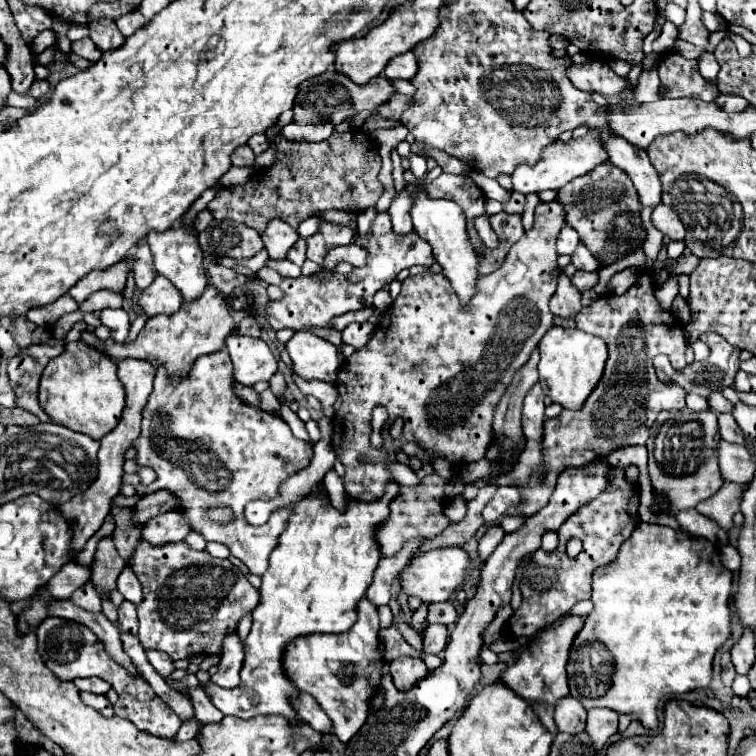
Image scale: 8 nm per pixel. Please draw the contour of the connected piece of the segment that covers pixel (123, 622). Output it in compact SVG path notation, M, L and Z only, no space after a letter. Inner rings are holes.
M124 600L118 608L118 622L120 622L120 628L126 630L126 632L132 632L136 634L138 632L138 618L136 618L136 606L128 600Z

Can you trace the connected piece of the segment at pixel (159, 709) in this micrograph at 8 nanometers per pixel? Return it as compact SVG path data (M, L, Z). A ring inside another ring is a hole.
M48 616L40 622L38 630L38 650L46 662L46 666L60 678L60 680L74 680L74 678L88 678L88 676L98 676L112 684L112 688L118 692L118 702L114 704L114 714L120 718L126 718L134 722L136 728L146 730L154 736L164 736L164 738L174 738L176 732L182 726L182 720L178 714L162 700L158 698L150 684L140 678L132 676L122 664L114 662L114 658L106 652L104 644L94 636L94 632L78 622L64 620L64 618L54 618Z

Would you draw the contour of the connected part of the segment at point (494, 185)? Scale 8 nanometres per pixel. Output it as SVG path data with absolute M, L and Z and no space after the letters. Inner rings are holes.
M472 172L470 176L472 176L472 180L474 180L482 190L484 190L484 194L486 194L488 198L494 198L494 200L498 200L498 202L502 202L502 204L510 200L512 192L506 190L506 188L502 188L494 178L484 176L482 172Z

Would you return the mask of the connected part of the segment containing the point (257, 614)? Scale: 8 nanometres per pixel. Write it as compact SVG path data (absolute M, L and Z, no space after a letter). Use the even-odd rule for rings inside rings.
M390 482L386 486L386 494L382 500L374 504L362 504L362 502L348 502L346 512L340 516L338 510L332 506L324 506L318 498L306 498L300 500L294 508L294 516L290 516L288 528L280 534L280 544L270 556L270 566L262 574L262 586L260 586L260 604L252 612L252 630L244 642L244 664L240 674L240 686L234 690L224 688L210 688L210 700L222 714L232 714L238 718L254 718L254 716L270 716L278 714L288 720L288 724L296 726L300 722L294 706L290 704L300 690L294 686L294 682L284 672L284 650L286 646L300 638L314 632L320 634L340 634L354 626L358 616L358 602L366 594L368 586L372 584L374 570L380 562L380 550L374 540L374 528L388 518L388 502L398 494L398 482Z

